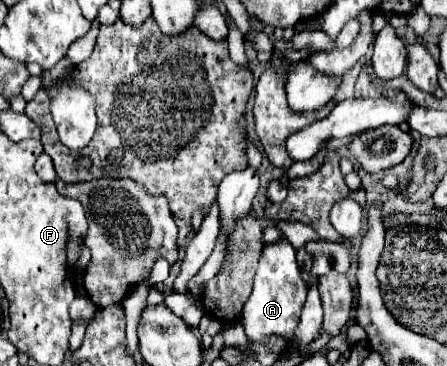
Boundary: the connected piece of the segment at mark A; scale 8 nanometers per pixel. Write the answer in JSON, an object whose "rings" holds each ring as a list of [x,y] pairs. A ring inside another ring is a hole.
{"rings":[[[287,239],[265,245],[255,275],[255,285],[249,301],[243,307],[241,325],[249,341],[265,341],[269,335],[281,335],[293,341],[293,331],[299,325],[299,315],[305,305],[307,283],[301,279],[301,269],[295,259],[295,249]]]}

